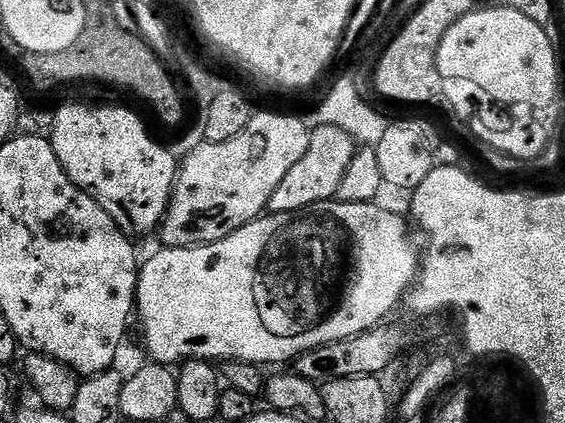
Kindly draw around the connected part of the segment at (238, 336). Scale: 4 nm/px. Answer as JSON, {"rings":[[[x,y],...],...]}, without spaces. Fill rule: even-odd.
{"rings":[[[327,202],[304,212],[276,212],[245,224],[240,230],[228,234],[223,240],[211,244],[197,244],[195,248],[163,247],[150,261],[141,265],[138,274],[138,295],[136,297],[136,320],[142,323],[146,335],[146,352],[156,364],[178,366],[187,360],[209,360],[211,362],[237,362],[240,364],[282,364],[285,360],[297,361],[308,350],[332,342],[361,336],[381,325],[382,320],[410,290],[420,271],[420,252],[410,241],[401,218],[386,208],[377,208],[377,203],[343,204]]]}

